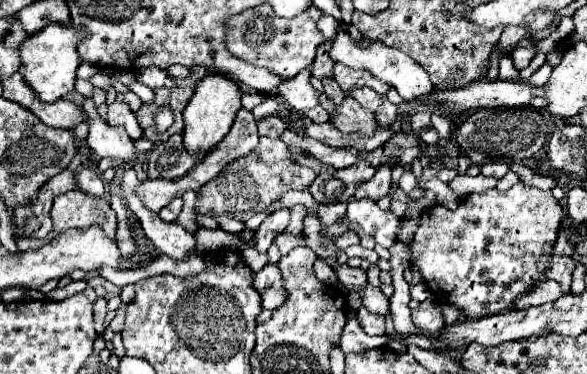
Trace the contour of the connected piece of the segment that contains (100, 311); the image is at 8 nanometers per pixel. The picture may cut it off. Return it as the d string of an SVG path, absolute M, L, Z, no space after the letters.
M99 297L99 299L95 301L95 331L97 331L99 335L103 333L103 323L105 323L105 315L107 315L105 305L107 305L107 301L105 301L103 297Z

